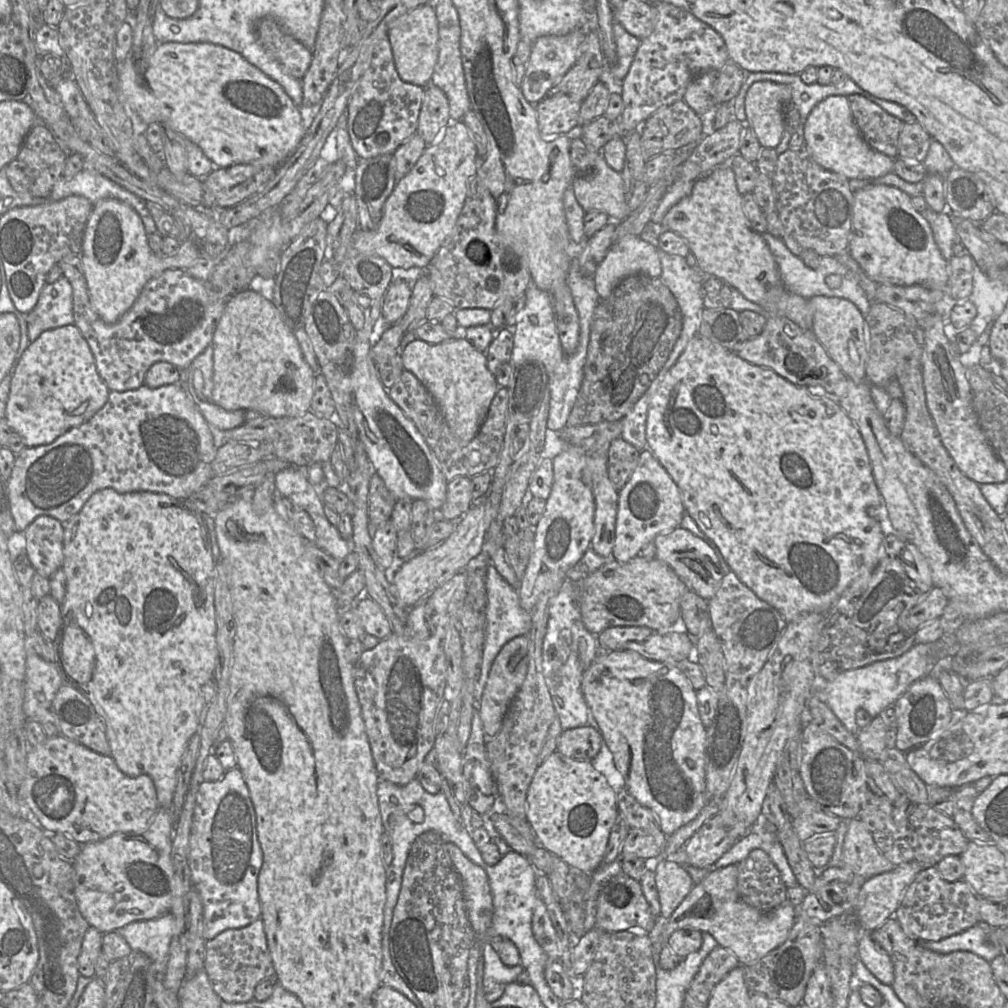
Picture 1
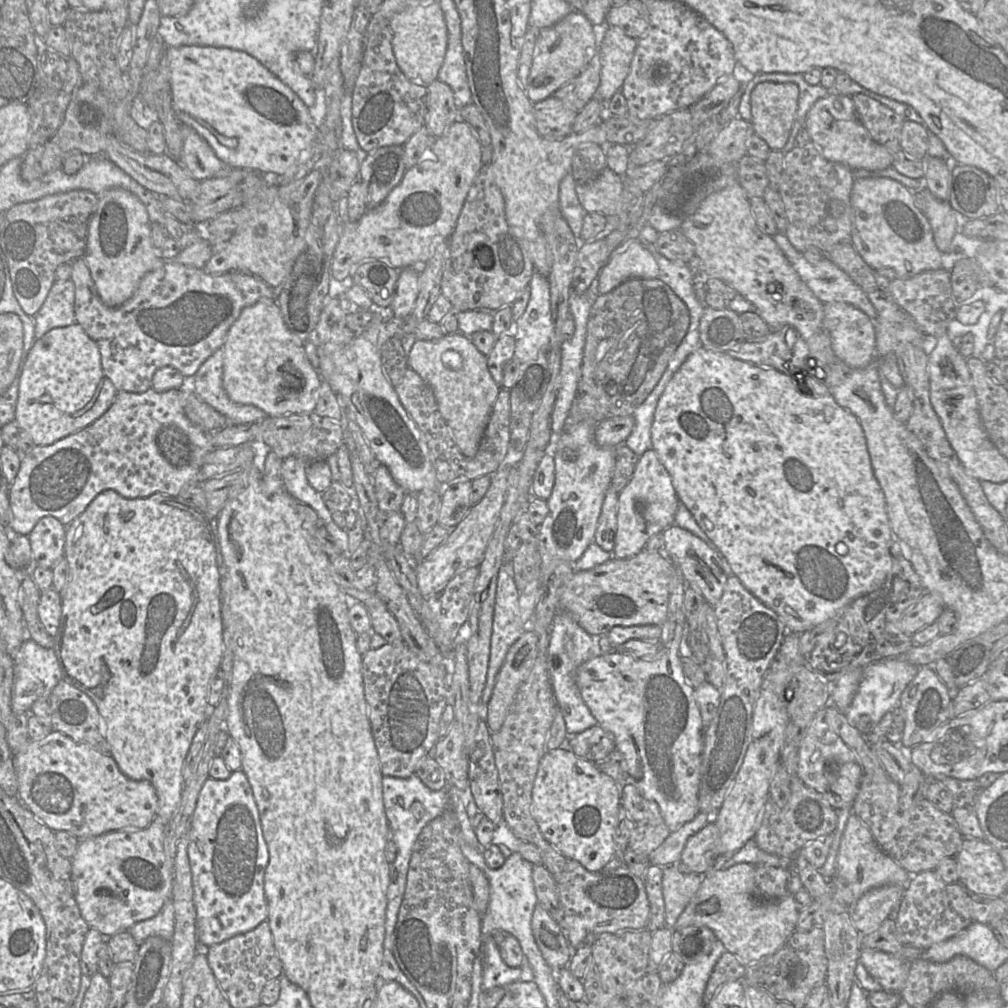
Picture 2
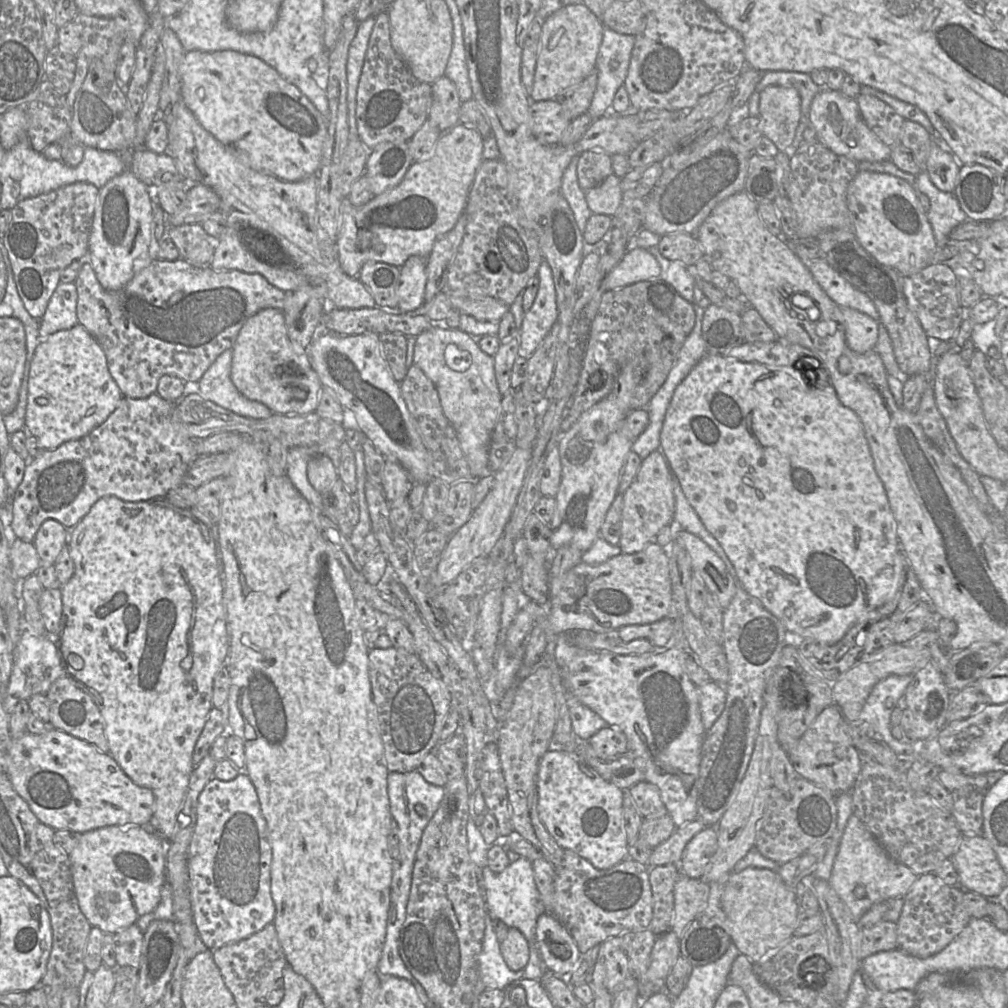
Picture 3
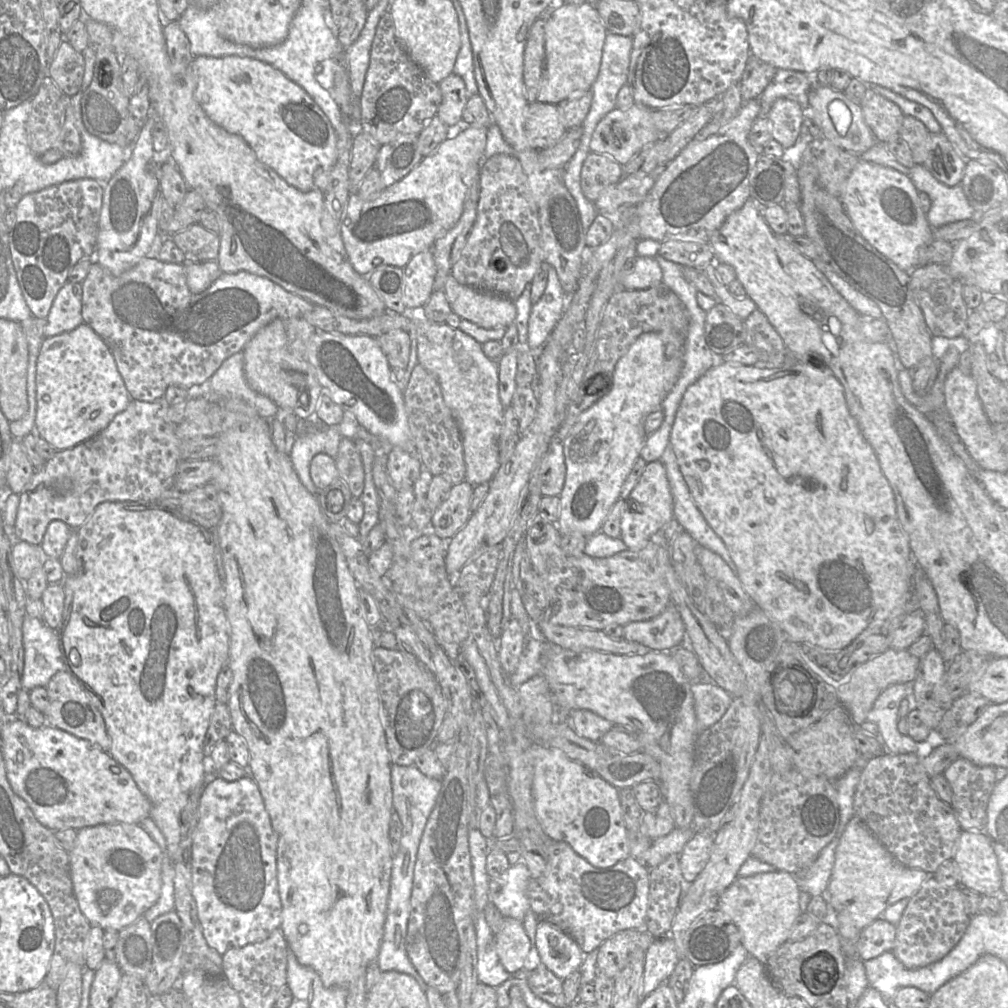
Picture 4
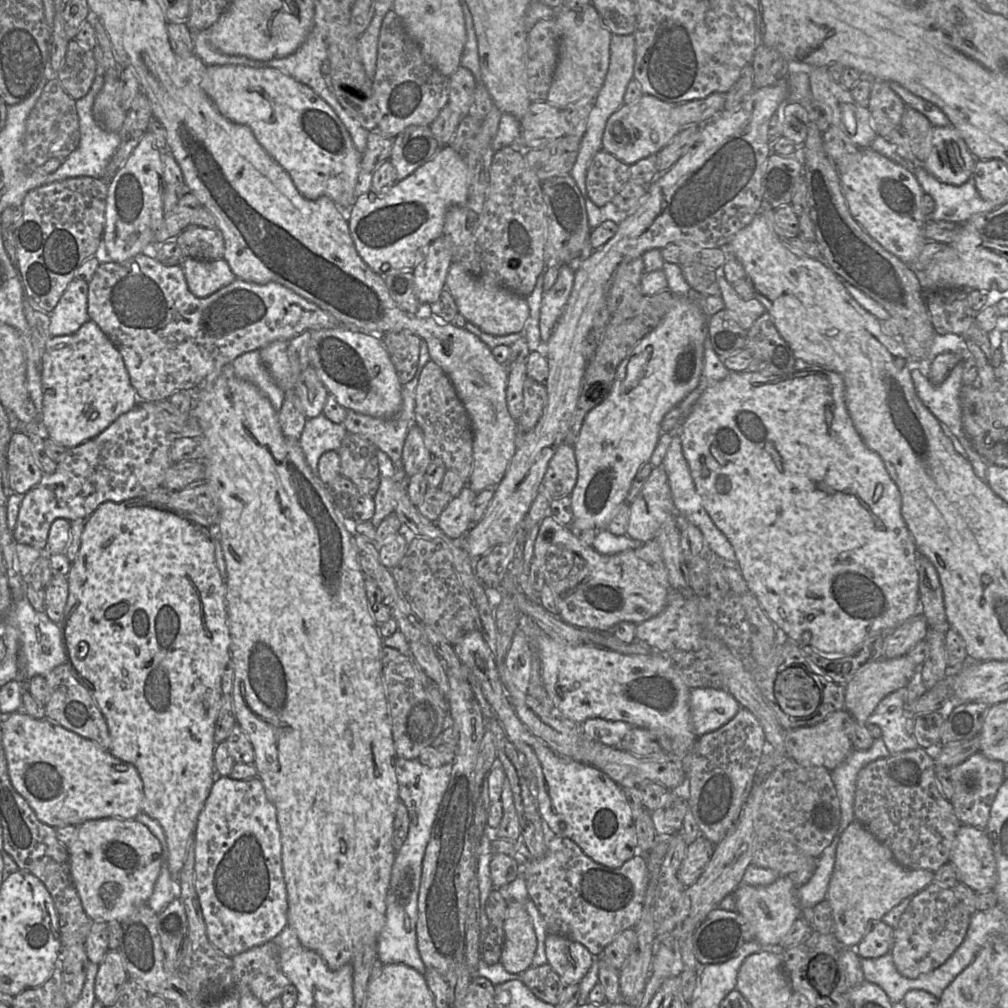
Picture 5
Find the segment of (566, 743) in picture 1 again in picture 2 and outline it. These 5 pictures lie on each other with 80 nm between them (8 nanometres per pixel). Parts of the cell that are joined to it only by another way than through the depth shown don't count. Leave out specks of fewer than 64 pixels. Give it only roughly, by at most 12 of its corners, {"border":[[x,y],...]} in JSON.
{"border":[[598,725],[569,736],[577,757],[601,762],[616,750],[613,735]]}

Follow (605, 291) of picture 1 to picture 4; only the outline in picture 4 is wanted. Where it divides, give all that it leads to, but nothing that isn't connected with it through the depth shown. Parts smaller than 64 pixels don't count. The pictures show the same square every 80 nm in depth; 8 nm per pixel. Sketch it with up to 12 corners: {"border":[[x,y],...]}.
{"border":[[637,256],[623,288],[641,290],[662,282],[656,259]]}

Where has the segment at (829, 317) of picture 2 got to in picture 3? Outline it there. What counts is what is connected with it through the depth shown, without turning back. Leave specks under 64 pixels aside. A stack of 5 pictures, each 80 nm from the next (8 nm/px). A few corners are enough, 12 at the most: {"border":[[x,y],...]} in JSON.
{"border":[[841,307],[848,347],[874,350],[878,321]]}

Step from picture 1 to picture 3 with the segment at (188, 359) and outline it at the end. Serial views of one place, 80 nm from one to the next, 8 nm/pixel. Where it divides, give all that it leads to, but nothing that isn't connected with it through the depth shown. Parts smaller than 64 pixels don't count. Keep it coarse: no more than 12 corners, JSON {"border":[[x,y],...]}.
{"border":[[152,259],[119,290],[84,261],[76,313],[122,395],[199,381],[249,317],[258,273]]}

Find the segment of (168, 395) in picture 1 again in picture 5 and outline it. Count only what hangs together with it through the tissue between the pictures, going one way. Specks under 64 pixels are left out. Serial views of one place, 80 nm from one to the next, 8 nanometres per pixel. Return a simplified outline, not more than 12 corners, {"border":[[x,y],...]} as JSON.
{"border":[[139,402],[22,496],[14,541],[163,486],[169,433]]}

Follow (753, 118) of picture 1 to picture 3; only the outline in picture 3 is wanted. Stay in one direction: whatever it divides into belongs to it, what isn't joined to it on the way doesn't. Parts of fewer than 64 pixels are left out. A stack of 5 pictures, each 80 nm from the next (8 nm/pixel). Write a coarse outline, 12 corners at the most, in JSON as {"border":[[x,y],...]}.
{"border":[[793,87],[760,94],[762,133],[784,151],[802,120]]}

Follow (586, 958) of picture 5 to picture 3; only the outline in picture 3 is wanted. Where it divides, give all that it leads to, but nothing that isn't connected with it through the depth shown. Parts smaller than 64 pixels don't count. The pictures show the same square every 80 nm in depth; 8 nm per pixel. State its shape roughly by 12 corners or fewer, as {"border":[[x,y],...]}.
{"border":[[547,912],[535,938],[546,971],[567,978],[583,957]]}

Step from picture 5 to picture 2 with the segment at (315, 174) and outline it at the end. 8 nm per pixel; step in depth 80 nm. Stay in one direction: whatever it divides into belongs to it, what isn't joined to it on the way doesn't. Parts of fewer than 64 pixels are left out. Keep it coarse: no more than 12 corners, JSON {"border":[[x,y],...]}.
{"border":[[167,48],[172,106],[227,166],[290,183],[318,126],[243,51]]}

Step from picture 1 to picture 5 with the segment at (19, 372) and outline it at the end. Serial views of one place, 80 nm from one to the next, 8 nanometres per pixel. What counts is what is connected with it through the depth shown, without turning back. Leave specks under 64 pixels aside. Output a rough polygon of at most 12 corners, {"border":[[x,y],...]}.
{"border":[[92,320],[41,362],[41,432],[74,448],[140,401]]}

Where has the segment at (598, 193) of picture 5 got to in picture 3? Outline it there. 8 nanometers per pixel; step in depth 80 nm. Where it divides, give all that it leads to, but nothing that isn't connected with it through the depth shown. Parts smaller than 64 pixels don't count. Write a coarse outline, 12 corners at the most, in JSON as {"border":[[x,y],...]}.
{"border":[[600,150],[579,155],[583,191],[613,174],[611,156]]}

